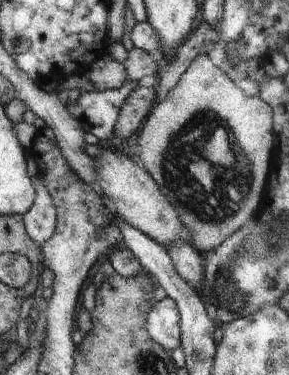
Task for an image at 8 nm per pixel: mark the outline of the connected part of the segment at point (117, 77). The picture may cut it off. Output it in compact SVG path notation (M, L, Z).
M106 55L97 61L86 77L94 83L96 90L107 90L124 86L128 81L128 71L125 64Z

